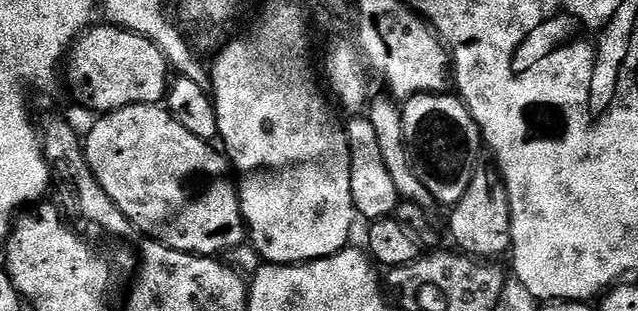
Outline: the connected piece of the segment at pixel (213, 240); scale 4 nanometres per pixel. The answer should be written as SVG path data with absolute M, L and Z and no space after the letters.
M164 104L123 107L122 109L116 109L113 113L98 116L96 120L97 122L90 127L89 134L86 132L83 137L85 158L95 175L95 179L99 179L99 187L103 187L103 191L107 191L107 195L111 195L115 207L119 207L119 211L123 211L123 215L127 215L127 219L132 223L134 230L138 234L140 232L145 233L141 235L154 241L162 241L164 245L171 247L175 251L195 253L198 257L225 255L221 253L227 252L228 249L237 249L243 243L246 244L247 230L245 228L245 216L241 214L239 185L231 172L231 162L228 156L216 144L191 135L191 131L187 131L187 127L183 127L183 123L175 120Z

